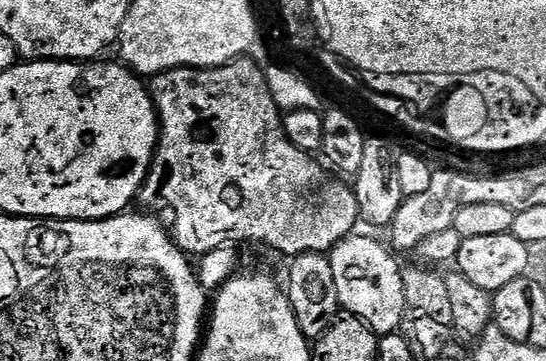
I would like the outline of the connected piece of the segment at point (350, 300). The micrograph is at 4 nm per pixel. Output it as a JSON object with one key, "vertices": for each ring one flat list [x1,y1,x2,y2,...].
{"vertices":[[360,234,349,235,330,253,340,305,349,316,360,319,377,336,391,335,401,330,404,310,408,307,404,272,401,264,396,264,397,256,387,246,384,248,378,240]]}

